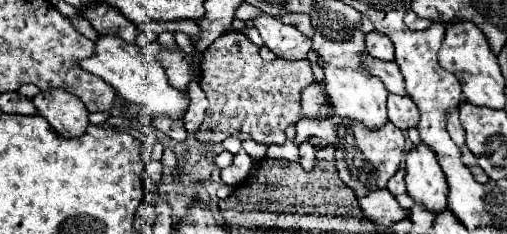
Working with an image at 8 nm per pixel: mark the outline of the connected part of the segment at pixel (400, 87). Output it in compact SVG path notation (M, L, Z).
M364 57L364 67L368 69L368 73L376 75L378 79L382 79L382 83L386 85L386 89L390 93L396 93L396 95L408 95L406 93L406 87L404 87L404 77L398 69L398 65L392 61L378 61L374 57Z

